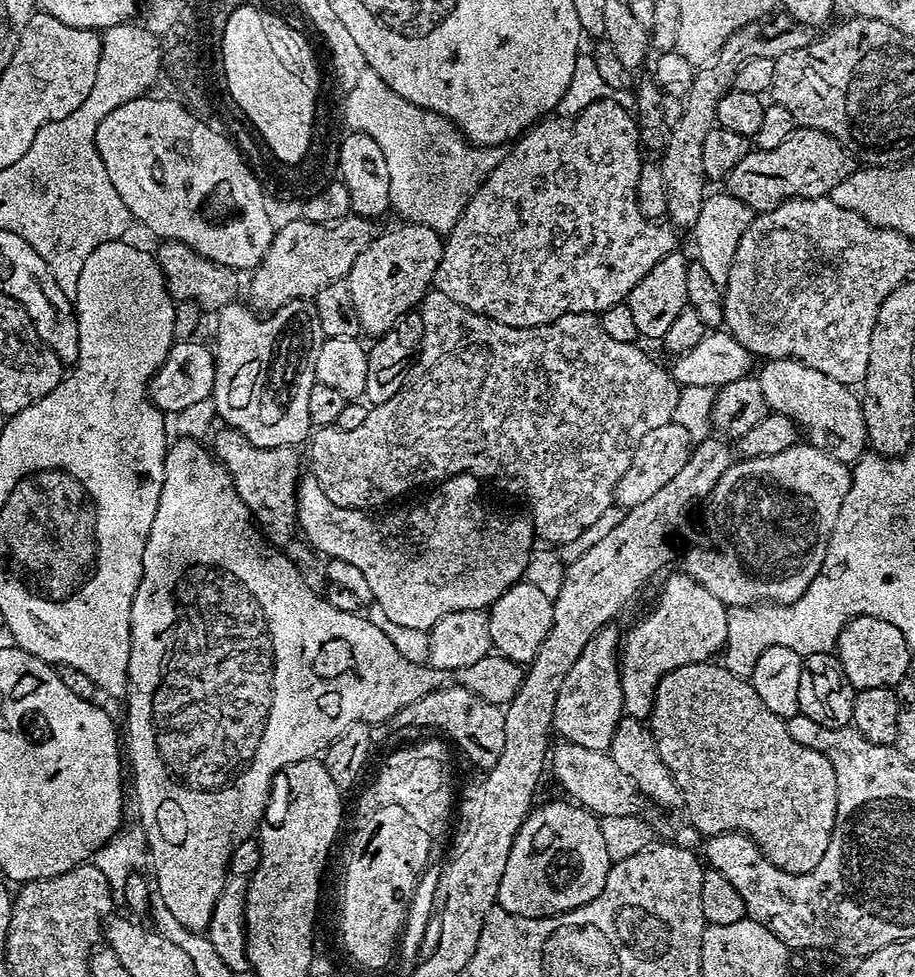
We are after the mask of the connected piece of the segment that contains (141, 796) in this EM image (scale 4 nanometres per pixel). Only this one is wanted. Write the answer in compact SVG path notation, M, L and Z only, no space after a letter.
M180 440L173 443L168 449L168 456L164 459L164 481L162 482L162 492L158 498L158 510L154 514L154 522L150 526L150 534L146 538L146 546L142 554L142 578L138 590L134 594L134 602L130 610L130 662L128 663L128 691L126 693L126 701L128 700L128 746L126 742L126 756L132 759L132 776L130 772L130 780L136 783L136 808L140 811L140 824L142 835L146 841L146 852L150 857L150 864L152 860L152 872L156 875L156 888L158 891L158 898L166 906L166 910L170 910L170 914L174 914L174 918L178 918L178 922L191 930L191 932L203 933L207 929L212 911L214 910L214 902L218 898L218 894L222 894L224 889L224 882L230 872L230 861L232 852L244 840L249 839L257 831L258 825L264 819L264 807L268 804L268 796L272 793L272 778L278 774L278 770L282 770L286 766L290 766L299 760L310 760L319 757L324 749L329 744L333 744L348 729L351 724L366 724L369 726L377 726L383 722L391 721L393 716L396 716L405 708L414 702L418 702L420 698L437 692L440 688L447 688L449 685L455 683L459 687L466 689L467 692L472 692L478 698L482 698L490 704L499 706L507 706L511 703L517 691L520 689L520 684L524 681L525 669L514 663L512 660L506 659L505 656L499 654L489 654L486 658L482 658L482 662L478 662L469 668L463 668L455 672L454 676L451 672L442 672L424 664L415 664L400 655L400 651L394 646L394 642L390 642L390 638L384 633L383 627L378 623L371 624L368 620L363 620L360 614L356 612L343 612L342 610L334 610L334 606L330 606L330 602L319 592L311 592L306 590L306 582L302 582L302 578L298 574L298 570L288 561L287 555L283 551L277 550L264 539L259 527L254 523L251 512L248 508L241 503L240 499L236 497L236 488L232 484L232 479L228 473L224 471L223 467L214 459L213 453L208 452L203 447L203 443L195 441Z

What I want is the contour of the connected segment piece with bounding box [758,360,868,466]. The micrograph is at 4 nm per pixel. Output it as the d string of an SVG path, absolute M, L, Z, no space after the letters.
M770 360L758 373L762 398L775 415L785 416L808 431L807 443L849 466L865 455L868 431L864 425L864 410L859 399L851 396L847 387L833 384L812 368L795 360Z

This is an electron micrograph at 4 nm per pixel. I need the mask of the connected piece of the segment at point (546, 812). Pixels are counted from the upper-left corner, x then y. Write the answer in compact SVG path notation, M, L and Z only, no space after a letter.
M556 802L554 804L546 804L542 808L540 806L533 807L528 817L524 820L524 825L518 830L518 834L510 846L510 858L506 858L506 870L502 874L502 882L498 886L498 894L496 895L497 905L505 908L510 914L515 916L559 916L561 912L569 912L575 908L586 906L591 900L598 898L602 894L602 890L606 886L608 871L610 871L614 862L606 850L606 838L602 838L600 820L593 816L588 809L580 807L579 804L575 802L567 803Z

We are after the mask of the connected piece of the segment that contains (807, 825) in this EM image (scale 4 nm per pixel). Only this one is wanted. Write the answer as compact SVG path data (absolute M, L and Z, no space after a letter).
M720 662L670 670L658 684L650 727L658 754L662 754L666 770L674 774L674 782L680 787L682 808L688 811L687 823L693 824L701 837L739 830L760 847L769 864L795 876L812 872L822 862L830 846L838 810L834 766L830 766L826 754L790 738L787 723L758 698L751 679L734 674Z

